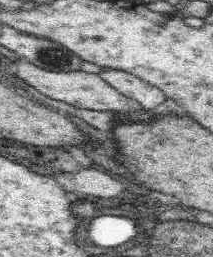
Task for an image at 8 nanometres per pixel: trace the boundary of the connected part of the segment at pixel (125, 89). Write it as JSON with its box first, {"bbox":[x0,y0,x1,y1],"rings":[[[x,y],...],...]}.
{"bbox":[97,67,166,110],"rings":[[[102,67],[97,76],[101,77],[103,81],[107,81],[119,93],[138,101],[143,110],[162,109],[162,103],[165,101],[166,95],[159,88],[141,81],[139,77],[135,77],[131,73],[125,73],[125,71],[107,69],[107,67]]]}

